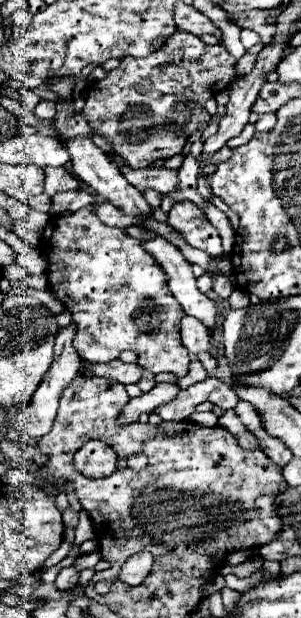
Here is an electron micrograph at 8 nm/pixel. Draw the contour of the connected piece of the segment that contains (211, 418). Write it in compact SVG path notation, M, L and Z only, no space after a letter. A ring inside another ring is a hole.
M193 412L190 416L192 422L204 427L214 427L218 423L218 417L212 412Z

